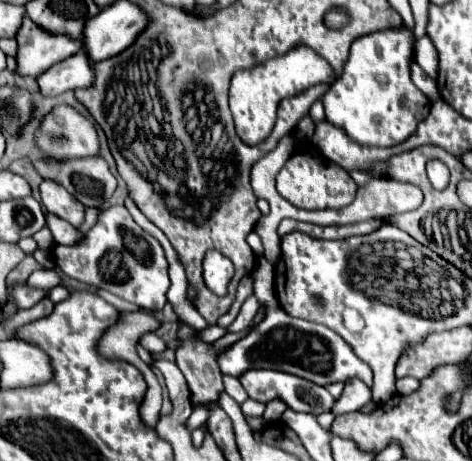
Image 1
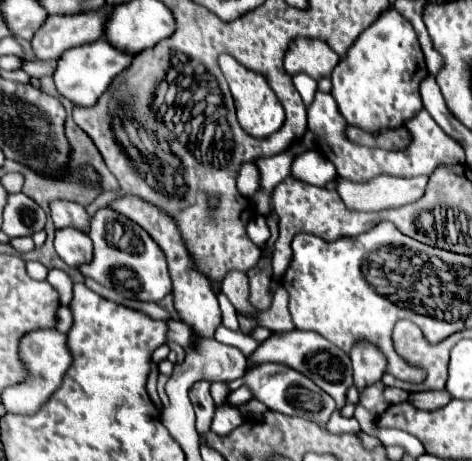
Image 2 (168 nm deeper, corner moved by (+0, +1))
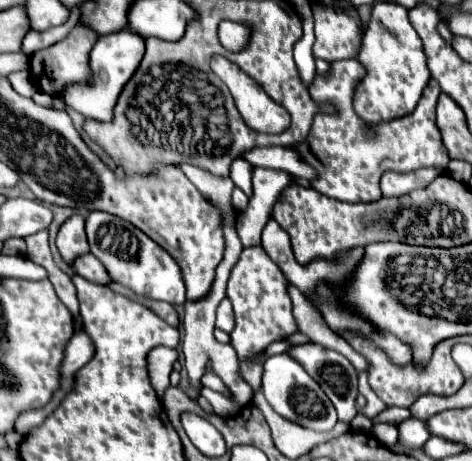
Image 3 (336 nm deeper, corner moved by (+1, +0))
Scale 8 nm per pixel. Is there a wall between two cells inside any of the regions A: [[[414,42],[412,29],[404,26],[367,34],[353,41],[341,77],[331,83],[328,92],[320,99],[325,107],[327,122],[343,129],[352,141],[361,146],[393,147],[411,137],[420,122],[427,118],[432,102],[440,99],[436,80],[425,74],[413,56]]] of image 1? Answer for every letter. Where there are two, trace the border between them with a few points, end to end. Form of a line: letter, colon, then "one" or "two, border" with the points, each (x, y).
A: two, border (412, 55), (409, 58), (408, 64), (411, 81), (432, 101)

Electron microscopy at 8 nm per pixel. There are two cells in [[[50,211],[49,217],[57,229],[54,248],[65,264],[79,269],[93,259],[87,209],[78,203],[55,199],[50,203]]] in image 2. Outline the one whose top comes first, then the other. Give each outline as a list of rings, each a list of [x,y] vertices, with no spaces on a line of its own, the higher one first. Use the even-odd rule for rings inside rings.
[[[55,199],[50,203],[50,218],[57,230],[62,228],[76,228],[83,233],[90,231],[90,217],[87,209],[78,203]]]
[[[62,228],[55,233],[55,250],[61,260],[72,268],[93,259],[93,244],[89,233],[80,232],[76,228]]]

